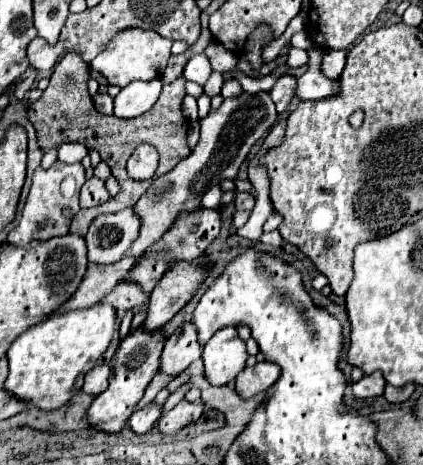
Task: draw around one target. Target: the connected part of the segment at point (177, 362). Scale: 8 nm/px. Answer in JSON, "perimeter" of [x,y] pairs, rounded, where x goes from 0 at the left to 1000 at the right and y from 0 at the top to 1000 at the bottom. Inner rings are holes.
{"perimeter":[[[440,692],[426,701],[426,710],[416,710],[397,727],[378,770],[378,800],[397,809],[421,809],[473,766],[478,766],[478,748],[468,740],[463,701]]]}

